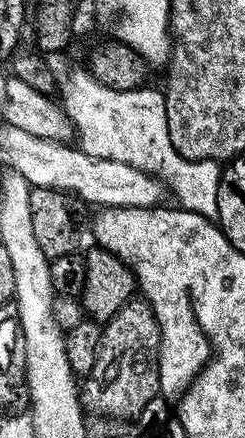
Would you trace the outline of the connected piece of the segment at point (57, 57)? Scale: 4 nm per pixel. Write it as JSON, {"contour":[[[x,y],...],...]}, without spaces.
{"contour":[[[64,53],[48,55],[47,61],[57,81],[65,115],[75,127],[79,148],[87,156],[119,160],[131,168],[160,178],[168,193],[178,198],[180,209],[190,210],[213,220],[217,216],[217,197],[222,167],[215,162],[188,162],[171,144],[167,132],[165,95],[160,89],[116,90],[93,79],[84,65],[76,66]]]}

